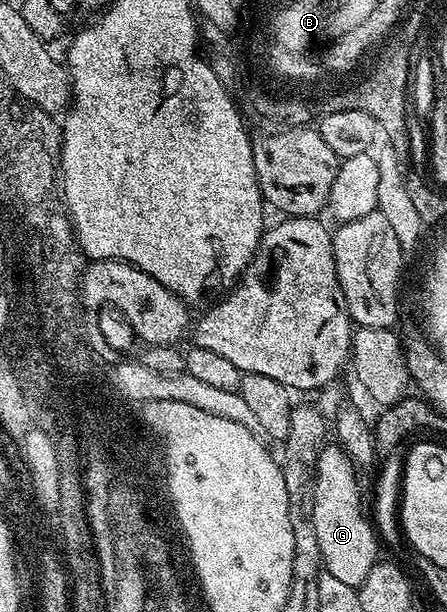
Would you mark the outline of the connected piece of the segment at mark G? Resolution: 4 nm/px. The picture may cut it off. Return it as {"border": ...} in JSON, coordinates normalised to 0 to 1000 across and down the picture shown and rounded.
{"border":[[[727,729],[707,750],[707,799],[702,801],[702,868],[711,871],[711,899],[723,933],[747,938],[756,951],[803,962],[819,938],[846,918],[846,874],[834,851],[805,825],[801,773],[785,748],[758,729]]]}

